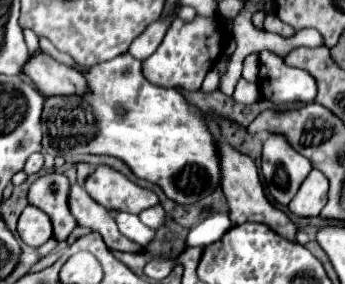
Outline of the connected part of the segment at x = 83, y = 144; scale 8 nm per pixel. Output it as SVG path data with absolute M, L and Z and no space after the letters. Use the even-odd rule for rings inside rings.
M122 54L122 56L114 58L114 60L108 60L108 62L92 66L90 72L86 74L86 80L90 84L90 92L86 96L50 96L50 98L46 98L44 112L42 112L42 130L44 130L44 148L42 148L42 152L66 150L70 154L110 154L110 156L116 156L116 158L124 160L138 178L144 178L148 182L158 184L168 198L172 198L174 202L180 202L180 204L198 202L200 198L212 194L220 186L220 156L218 156L218 146L216 146L216 138L214 138L214 132L212 132L214 128L210 128L208 118L202 116L202 112L198 112L198 108L194 108L194 104L184 100L184 96L176 88L162 88L162 86L150 84L146 80L146 76L142 76L142 62L134 60L130 54ZM116 106L124 106L126 108L126 116L118 116L114 112Z

